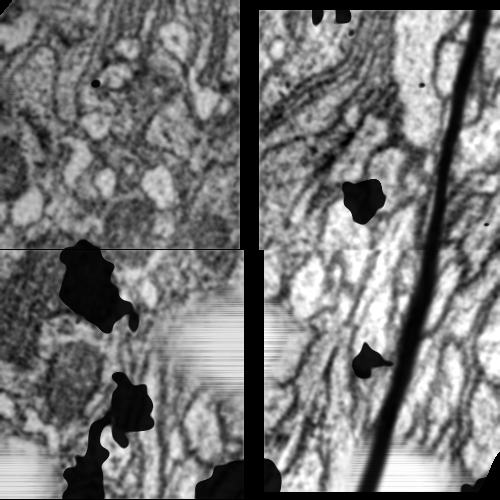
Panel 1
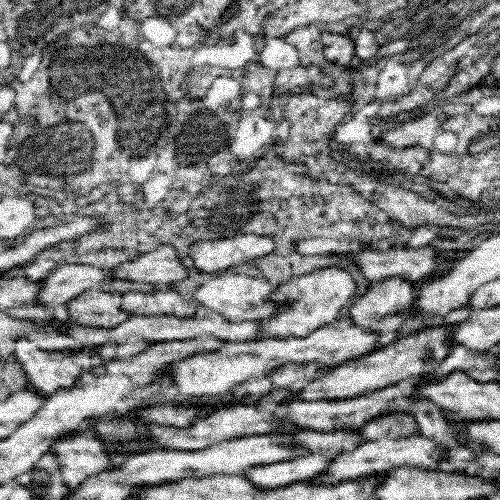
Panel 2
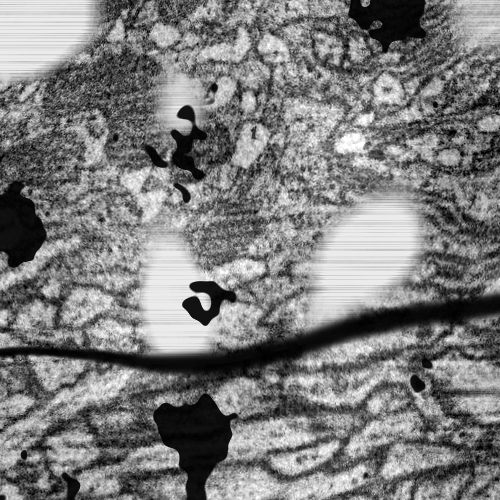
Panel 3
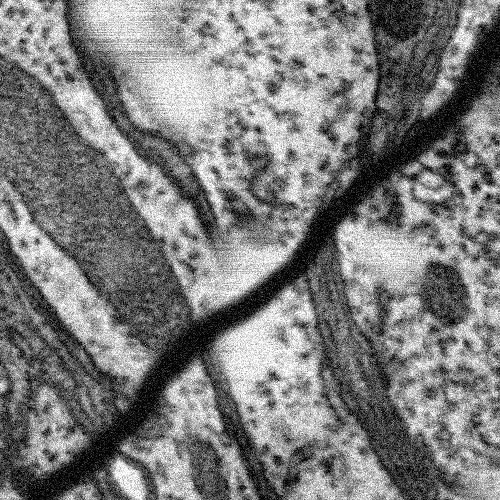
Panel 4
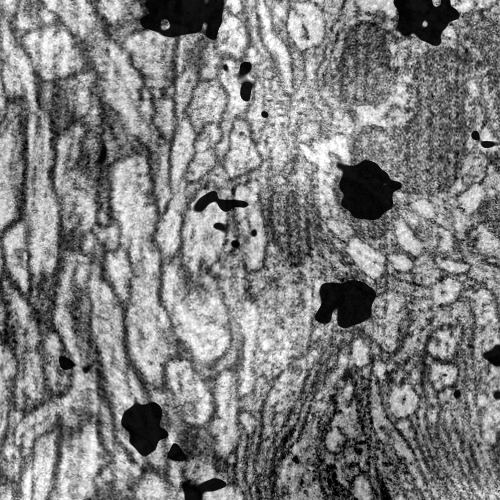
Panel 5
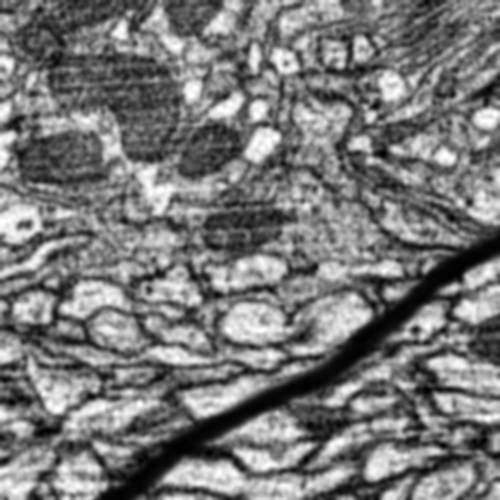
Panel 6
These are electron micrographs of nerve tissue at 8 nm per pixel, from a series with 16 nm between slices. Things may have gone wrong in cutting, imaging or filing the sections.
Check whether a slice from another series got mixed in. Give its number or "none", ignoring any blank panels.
4

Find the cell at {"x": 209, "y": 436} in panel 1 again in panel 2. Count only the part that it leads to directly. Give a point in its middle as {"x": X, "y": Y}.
{"x": 64, "y": 285}

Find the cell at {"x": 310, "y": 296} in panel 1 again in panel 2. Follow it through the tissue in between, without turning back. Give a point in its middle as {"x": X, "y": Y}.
{"x": 239, "y": 297}

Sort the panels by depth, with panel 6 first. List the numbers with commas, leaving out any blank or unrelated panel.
6, 5, 3, 2, 1

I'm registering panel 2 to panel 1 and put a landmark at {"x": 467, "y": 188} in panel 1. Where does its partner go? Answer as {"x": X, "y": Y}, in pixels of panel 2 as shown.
{"x": 416, "y": 407}

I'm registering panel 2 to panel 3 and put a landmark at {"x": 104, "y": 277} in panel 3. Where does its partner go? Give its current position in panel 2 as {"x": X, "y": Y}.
{"x": 98, "y": 256}

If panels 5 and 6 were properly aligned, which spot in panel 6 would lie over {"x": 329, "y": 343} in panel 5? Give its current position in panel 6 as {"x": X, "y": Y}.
{"x": 354, "y": 179}

